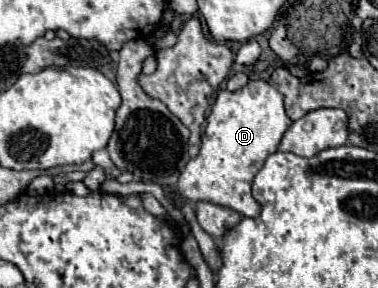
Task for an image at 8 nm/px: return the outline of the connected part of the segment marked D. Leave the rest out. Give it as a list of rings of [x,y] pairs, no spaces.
[[[250,81],[242,91],[220,91],[202,135],[200,153],[186,163],[178,179],[178,191],[188,201],[206,199],[238,211],[244,217],[258,217],[260,203],[252,197],[252,181],[266,157],[278,151],[284,131],[290,127],[284,111],[284,97],[268,81]]]

